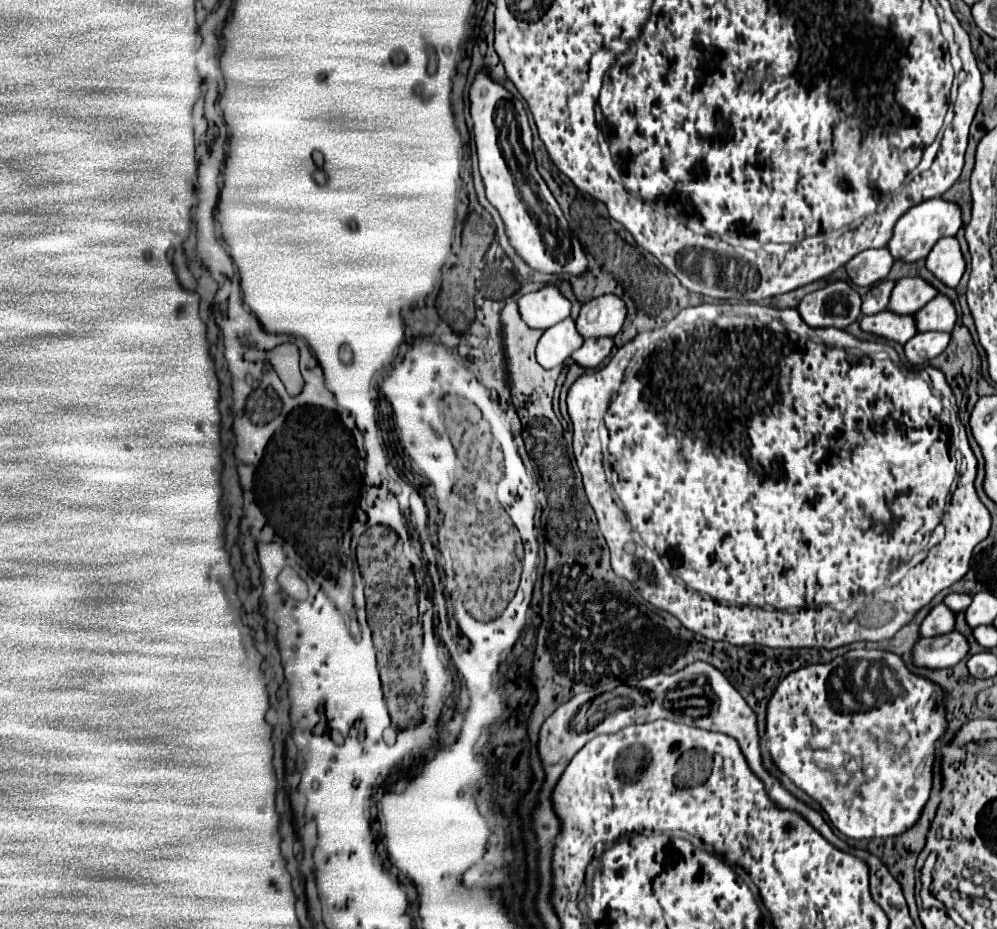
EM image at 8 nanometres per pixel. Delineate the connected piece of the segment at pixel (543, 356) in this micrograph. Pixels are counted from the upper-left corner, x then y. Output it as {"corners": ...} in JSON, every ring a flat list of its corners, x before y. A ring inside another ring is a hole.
{"corners":[[568,317,544,331,536,347,536,359,544,369,552,369,562,365,582,345,582,341,584,339,576,329,574,319]]}

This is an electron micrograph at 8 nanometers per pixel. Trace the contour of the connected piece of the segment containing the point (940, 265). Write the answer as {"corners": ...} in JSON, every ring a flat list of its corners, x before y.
{"corners":[[956,237,940,239,930,255,926,257,926,267,948,287,956,287,966,271,966,261,960,251,960,243]]}

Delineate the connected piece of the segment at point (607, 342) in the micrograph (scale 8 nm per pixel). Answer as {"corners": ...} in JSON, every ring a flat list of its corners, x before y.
{"corners":[[612,337,586,339,584,345,572,355,572,359,582,367,596,367,610,355,612,347,614,347,614,339]]}

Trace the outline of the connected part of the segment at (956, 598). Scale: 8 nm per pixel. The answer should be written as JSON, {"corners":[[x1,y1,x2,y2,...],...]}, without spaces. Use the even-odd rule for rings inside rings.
{"corners":[[952,593,952,595,946,595,946,597,944,597,944,603,946,603,952,611,966,611,966,609,970,607,970,603,972,603,972,595]]}

